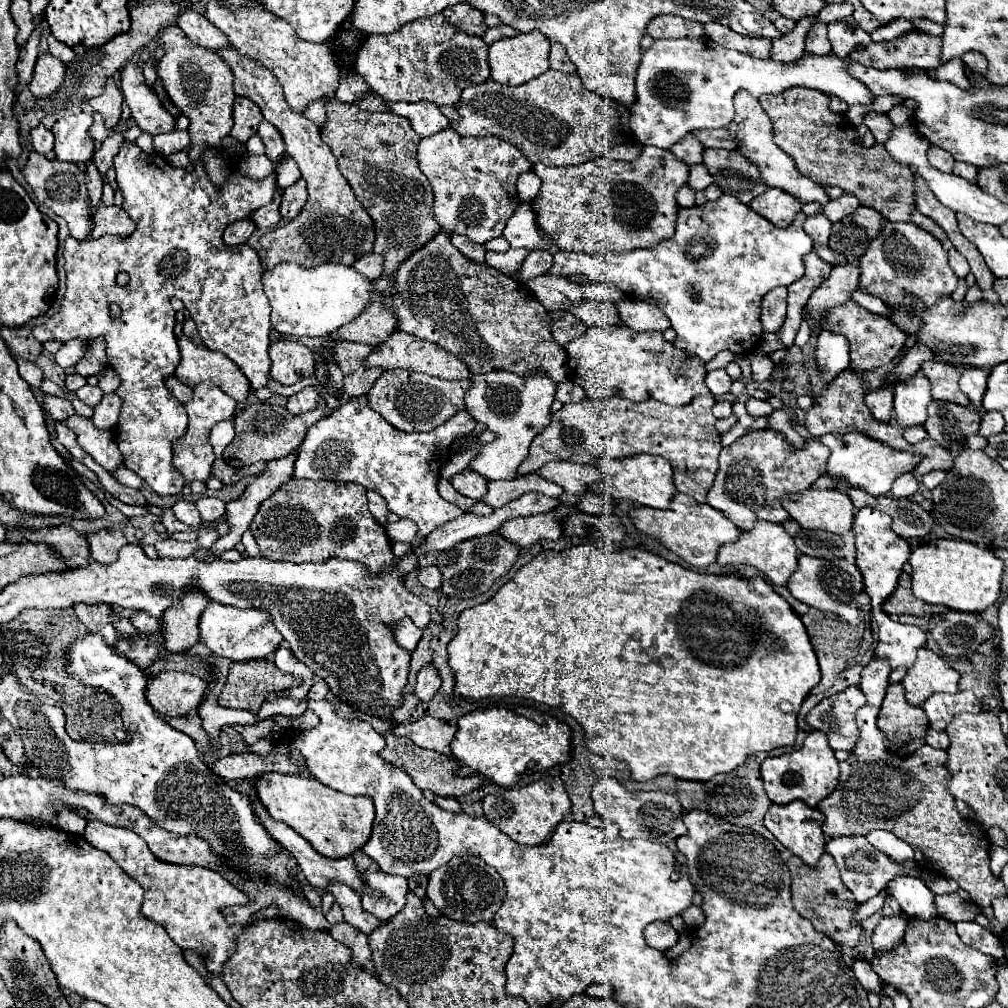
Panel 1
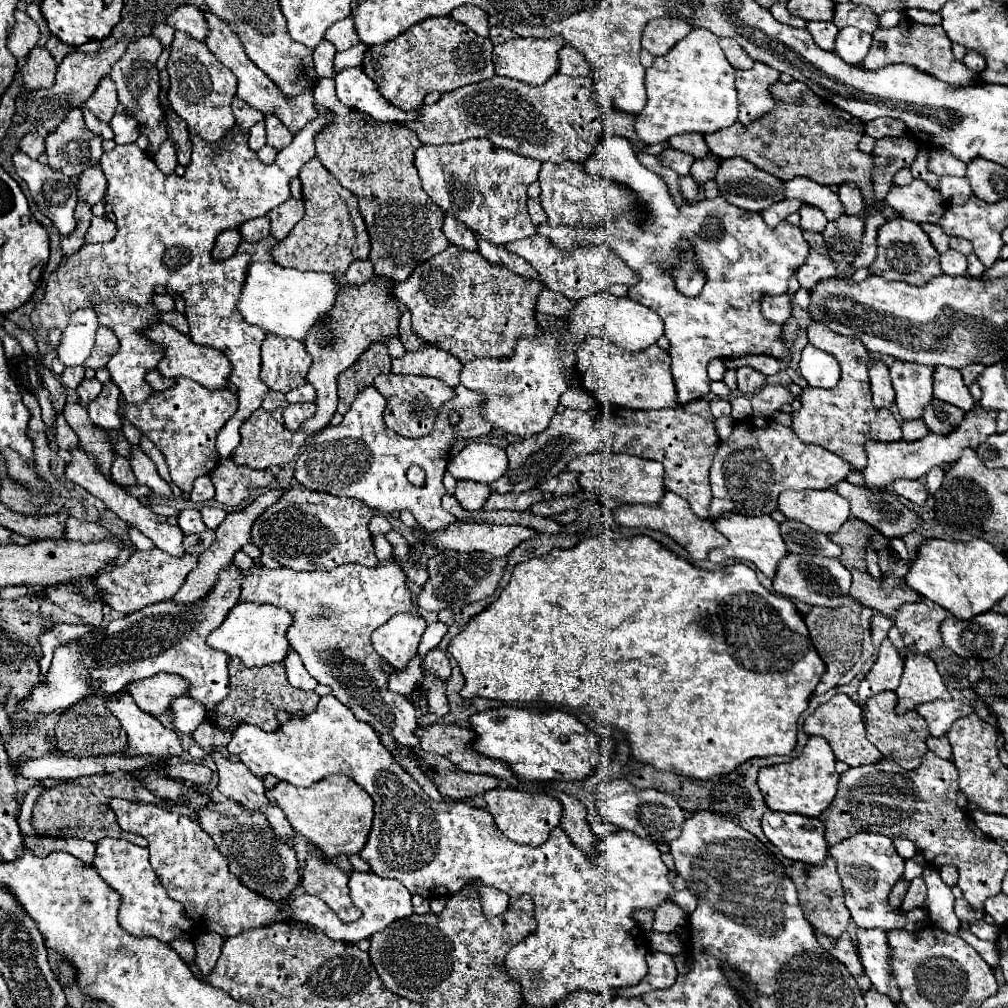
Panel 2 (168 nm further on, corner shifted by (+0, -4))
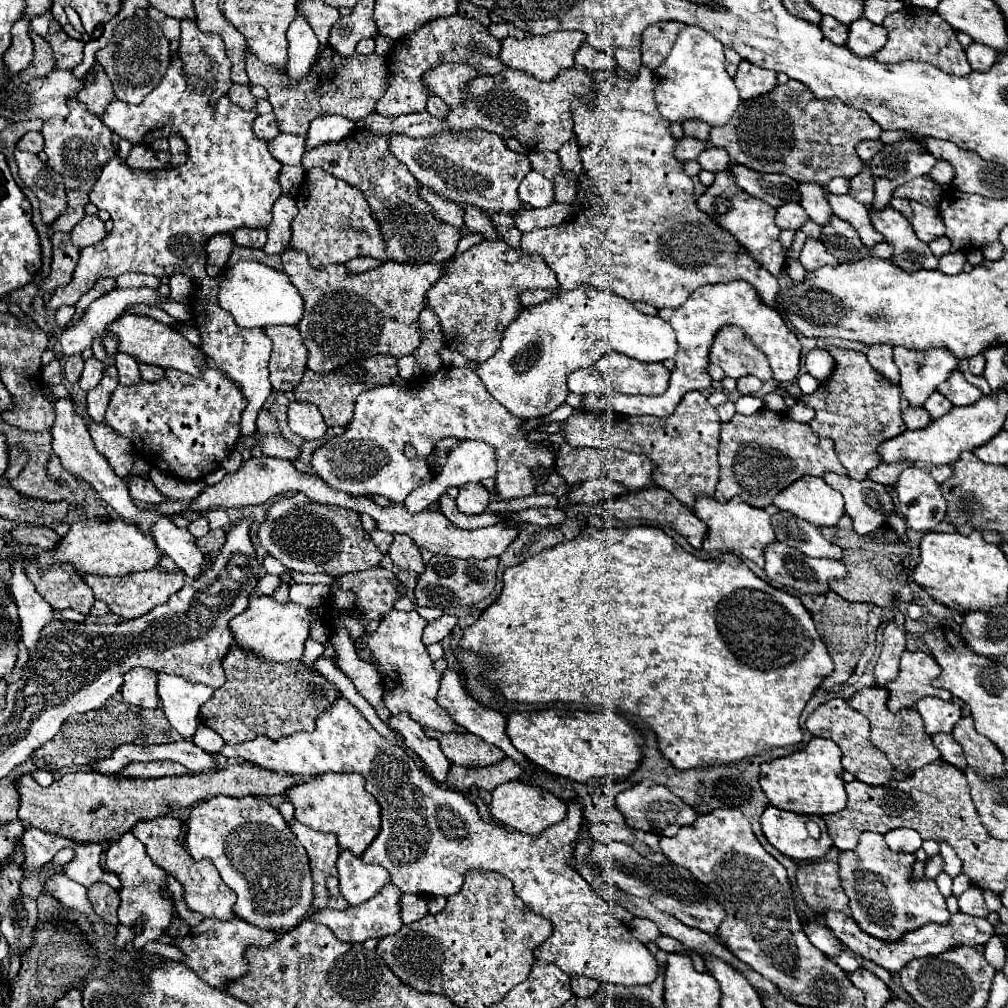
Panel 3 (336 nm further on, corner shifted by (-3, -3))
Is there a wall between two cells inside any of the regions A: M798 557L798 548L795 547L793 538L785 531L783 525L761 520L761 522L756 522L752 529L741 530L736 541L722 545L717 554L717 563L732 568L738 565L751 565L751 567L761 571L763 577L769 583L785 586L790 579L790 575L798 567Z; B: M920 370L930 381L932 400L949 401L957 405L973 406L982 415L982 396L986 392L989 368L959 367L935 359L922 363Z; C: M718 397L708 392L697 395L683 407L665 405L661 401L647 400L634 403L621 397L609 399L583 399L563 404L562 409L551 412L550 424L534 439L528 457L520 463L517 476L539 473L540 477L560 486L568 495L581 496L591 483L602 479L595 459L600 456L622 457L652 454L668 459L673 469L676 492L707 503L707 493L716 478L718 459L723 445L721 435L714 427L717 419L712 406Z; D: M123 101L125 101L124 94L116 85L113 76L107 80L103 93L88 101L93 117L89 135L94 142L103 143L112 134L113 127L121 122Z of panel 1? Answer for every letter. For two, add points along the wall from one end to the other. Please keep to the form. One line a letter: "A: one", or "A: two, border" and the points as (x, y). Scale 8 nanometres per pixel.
A: one
B: two, border (961, 367), (958, 385), (969, 399), (971, 405)
C: two, border (594, 464), (568, 460), (552, 460), (544, 464), (538, 471)
D: two, border (91, 111), (97, 112), (103, 119), (104, 124), (112, 129)

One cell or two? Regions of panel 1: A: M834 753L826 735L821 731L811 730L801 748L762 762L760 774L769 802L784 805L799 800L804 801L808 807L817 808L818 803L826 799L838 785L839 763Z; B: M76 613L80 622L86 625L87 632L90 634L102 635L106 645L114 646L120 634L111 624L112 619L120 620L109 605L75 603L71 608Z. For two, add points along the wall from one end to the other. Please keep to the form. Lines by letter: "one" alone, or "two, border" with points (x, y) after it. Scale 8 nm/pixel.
A: one
B: one

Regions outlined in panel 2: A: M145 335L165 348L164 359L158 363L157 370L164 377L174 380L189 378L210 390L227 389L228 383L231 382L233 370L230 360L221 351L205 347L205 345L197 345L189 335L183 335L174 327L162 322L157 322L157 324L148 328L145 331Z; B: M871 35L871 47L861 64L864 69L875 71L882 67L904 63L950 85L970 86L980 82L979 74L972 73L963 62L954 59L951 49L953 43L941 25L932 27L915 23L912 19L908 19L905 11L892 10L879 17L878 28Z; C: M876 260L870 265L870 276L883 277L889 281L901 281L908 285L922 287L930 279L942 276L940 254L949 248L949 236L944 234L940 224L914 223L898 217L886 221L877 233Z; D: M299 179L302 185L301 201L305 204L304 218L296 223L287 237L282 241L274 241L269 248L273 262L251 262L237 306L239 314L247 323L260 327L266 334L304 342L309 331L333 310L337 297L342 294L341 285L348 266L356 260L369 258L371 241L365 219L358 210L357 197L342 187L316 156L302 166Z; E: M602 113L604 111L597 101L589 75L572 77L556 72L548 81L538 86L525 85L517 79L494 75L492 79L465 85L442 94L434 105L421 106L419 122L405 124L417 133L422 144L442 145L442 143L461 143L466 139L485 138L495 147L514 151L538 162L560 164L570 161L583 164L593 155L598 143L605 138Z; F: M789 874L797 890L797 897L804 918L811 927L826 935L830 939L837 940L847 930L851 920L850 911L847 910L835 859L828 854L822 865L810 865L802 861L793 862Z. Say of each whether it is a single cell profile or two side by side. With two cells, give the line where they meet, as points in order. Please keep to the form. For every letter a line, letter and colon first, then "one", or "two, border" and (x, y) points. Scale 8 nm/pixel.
A: one
B: two, border (906, 16), (889, 29), (877, 30)
C: two, border (919, 224), (929, 239), (939, 254)
D: two, border (273, 262), (275, 261), (282, 266), (291, 266), (300, 270), (332, 272), (342, 279)
E: one
F: one

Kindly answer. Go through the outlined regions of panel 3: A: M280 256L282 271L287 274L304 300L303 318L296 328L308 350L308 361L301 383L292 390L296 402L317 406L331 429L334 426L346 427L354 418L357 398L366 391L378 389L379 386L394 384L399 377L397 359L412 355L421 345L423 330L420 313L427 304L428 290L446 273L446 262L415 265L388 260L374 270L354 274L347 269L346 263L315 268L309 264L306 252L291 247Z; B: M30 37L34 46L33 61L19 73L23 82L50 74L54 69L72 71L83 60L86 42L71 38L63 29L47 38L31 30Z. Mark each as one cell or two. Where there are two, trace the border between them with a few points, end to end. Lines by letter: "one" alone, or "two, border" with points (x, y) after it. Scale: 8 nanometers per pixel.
A: two, border (396, 359), (391, 355), (377, 353), (349, 360), (323, 373), (310, 368), (306, 369)
B: two, border (47, 38), (53, 55), (54, 68)

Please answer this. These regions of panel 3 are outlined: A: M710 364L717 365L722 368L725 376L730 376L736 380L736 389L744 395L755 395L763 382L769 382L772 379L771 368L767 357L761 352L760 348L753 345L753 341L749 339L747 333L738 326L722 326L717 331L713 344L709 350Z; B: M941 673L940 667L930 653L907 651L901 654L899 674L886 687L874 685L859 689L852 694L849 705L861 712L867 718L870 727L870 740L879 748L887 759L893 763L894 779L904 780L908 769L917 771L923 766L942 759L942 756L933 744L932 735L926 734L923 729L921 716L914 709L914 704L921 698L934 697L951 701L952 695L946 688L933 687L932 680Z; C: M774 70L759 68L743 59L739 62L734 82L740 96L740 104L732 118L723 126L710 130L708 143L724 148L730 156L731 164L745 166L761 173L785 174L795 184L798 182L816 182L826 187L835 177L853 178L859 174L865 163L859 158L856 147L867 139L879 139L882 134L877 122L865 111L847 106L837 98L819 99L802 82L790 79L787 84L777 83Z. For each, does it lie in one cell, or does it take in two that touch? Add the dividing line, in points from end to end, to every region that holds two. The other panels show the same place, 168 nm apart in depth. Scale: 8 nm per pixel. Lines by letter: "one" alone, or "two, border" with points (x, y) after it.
A: two, border (736, 380), (743, 375), (752, 374), (763, 381)
B: two, border (886, 687), (887, 697), (885, 705), (891, 711), (894, 712), (901, 707), (913, 707)
C: two, border (777, 85), (766, 93), (740, 101)

